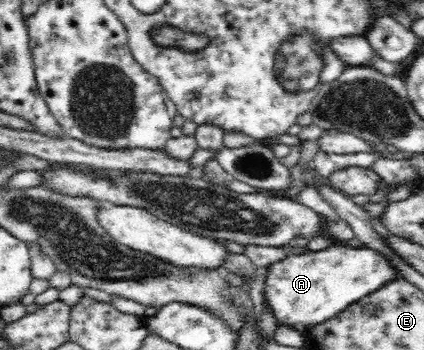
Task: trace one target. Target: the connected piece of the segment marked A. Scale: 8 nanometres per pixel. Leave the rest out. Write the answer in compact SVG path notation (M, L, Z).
M334 244L320 251L287 255L285 259L271 263L262 271L266 274L265 302L269 302L273 309L275 323L289 324L301 333L337 317L352 303L365 299L373 291L401 277L387 256L365 245L354 248Z

